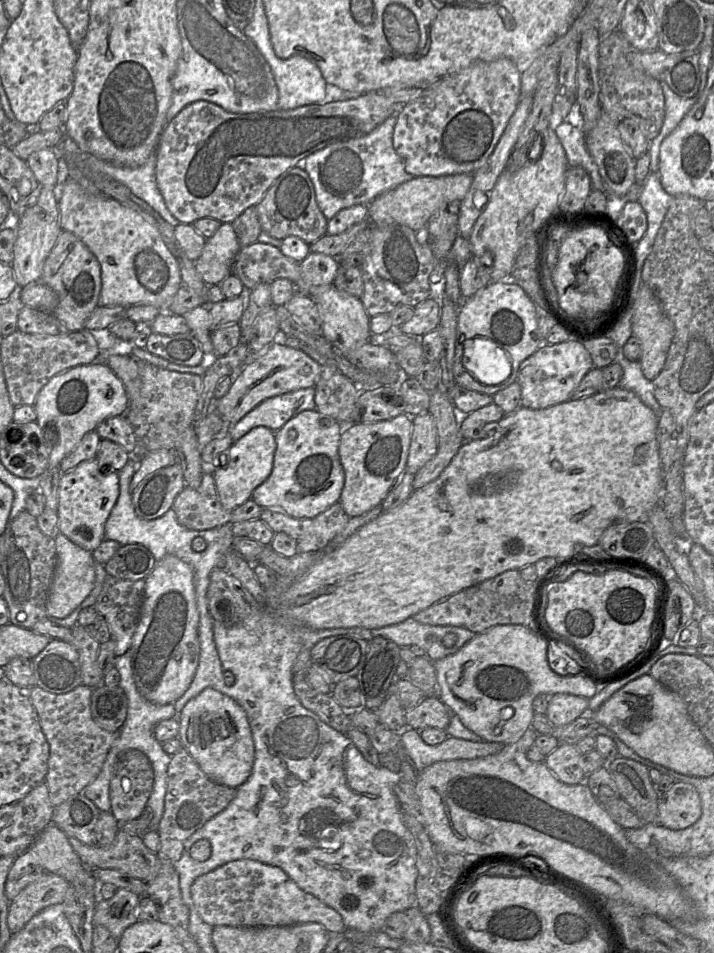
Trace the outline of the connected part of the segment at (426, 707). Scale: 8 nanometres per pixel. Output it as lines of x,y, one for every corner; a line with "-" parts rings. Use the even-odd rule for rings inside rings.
437,695
425,697
418,705
406,710
405,720
407,727
421,731
432,727
445,730
449,725
451,711

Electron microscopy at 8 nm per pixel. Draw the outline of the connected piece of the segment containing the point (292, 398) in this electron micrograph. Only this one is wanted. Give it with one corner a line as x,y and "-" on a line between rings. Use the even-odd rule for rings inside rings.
315,387
280,394
264,400
230,429
230,436
237,441
251,429
264,426
276,432
292,417
306,410
314,410

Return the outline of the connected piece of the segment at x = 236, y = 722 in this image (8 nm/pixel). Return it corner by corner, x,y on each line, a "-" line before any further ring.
205,688
186,703
177,718
180,721
177,737
210,779
237,788
249,778
254,763
254,742
247,714
234,699
213,688

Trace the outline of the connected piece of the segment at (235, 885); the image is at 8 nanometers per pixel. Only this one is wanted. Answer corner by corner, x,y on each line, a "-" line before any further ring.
251,859
230,861
197,877
191,897
202,920
215,926
268,927
318,923
327,931
344,932
340,914
317,897
304,892
279,867

